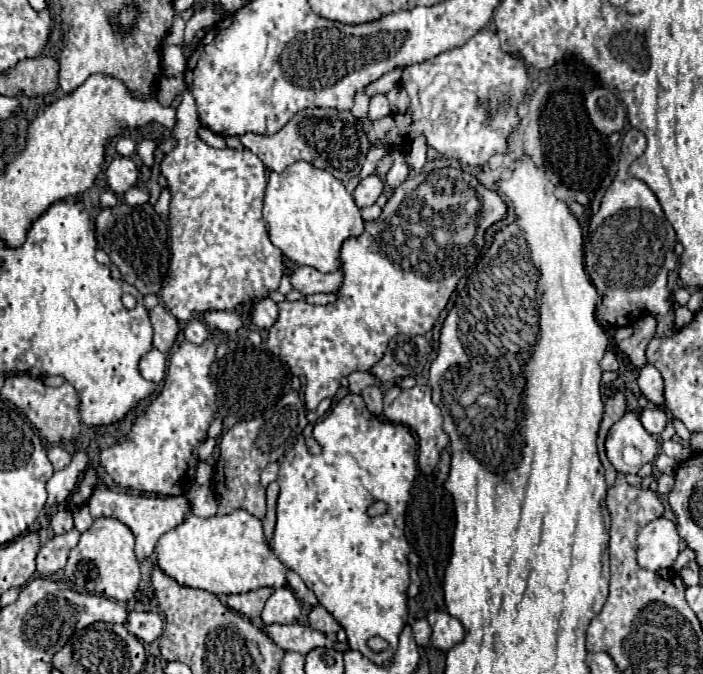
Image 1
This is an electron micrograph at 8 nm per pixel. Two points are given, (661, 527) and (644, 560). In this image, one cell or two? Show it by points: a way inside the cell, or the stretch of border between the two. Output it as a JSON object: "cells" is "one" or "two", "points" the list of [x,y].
{"cells":"one","points":[[652,544]]}

